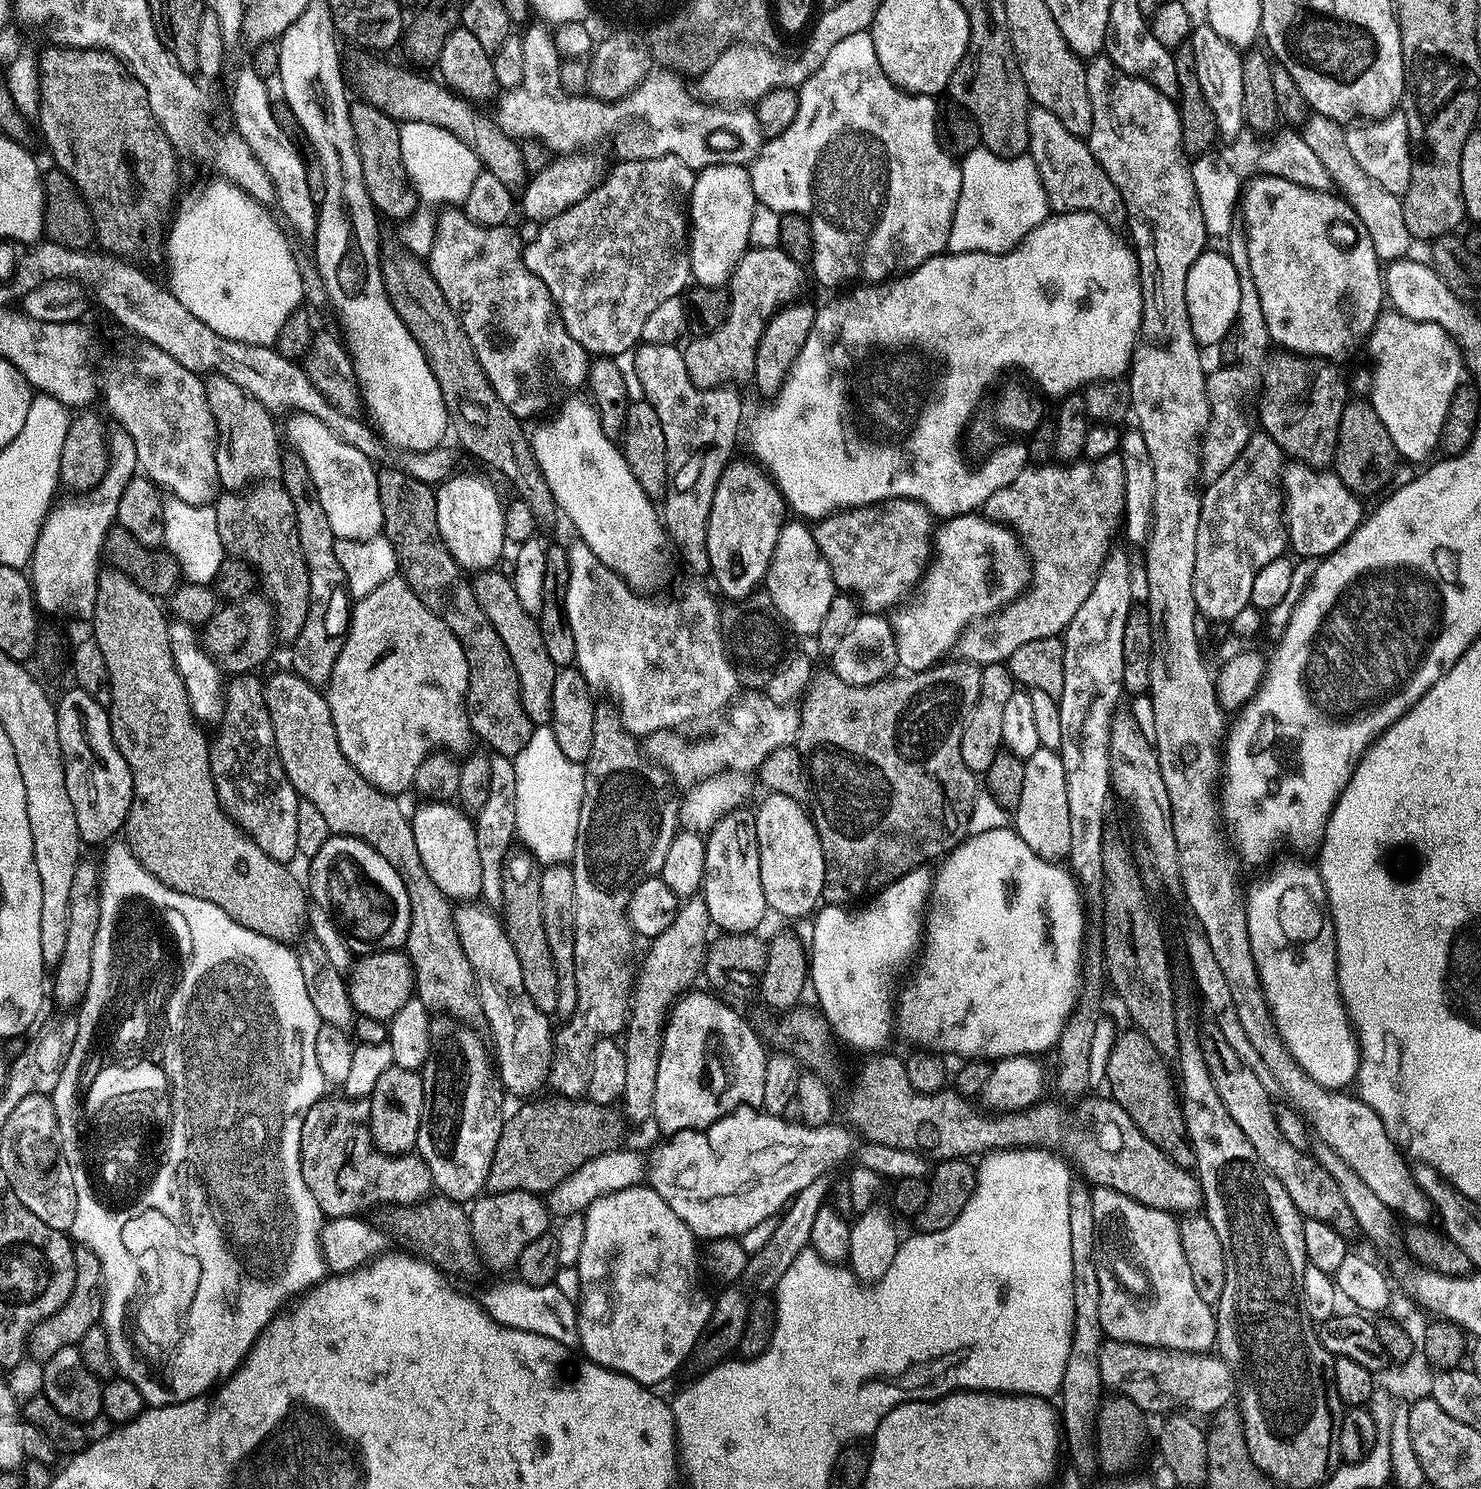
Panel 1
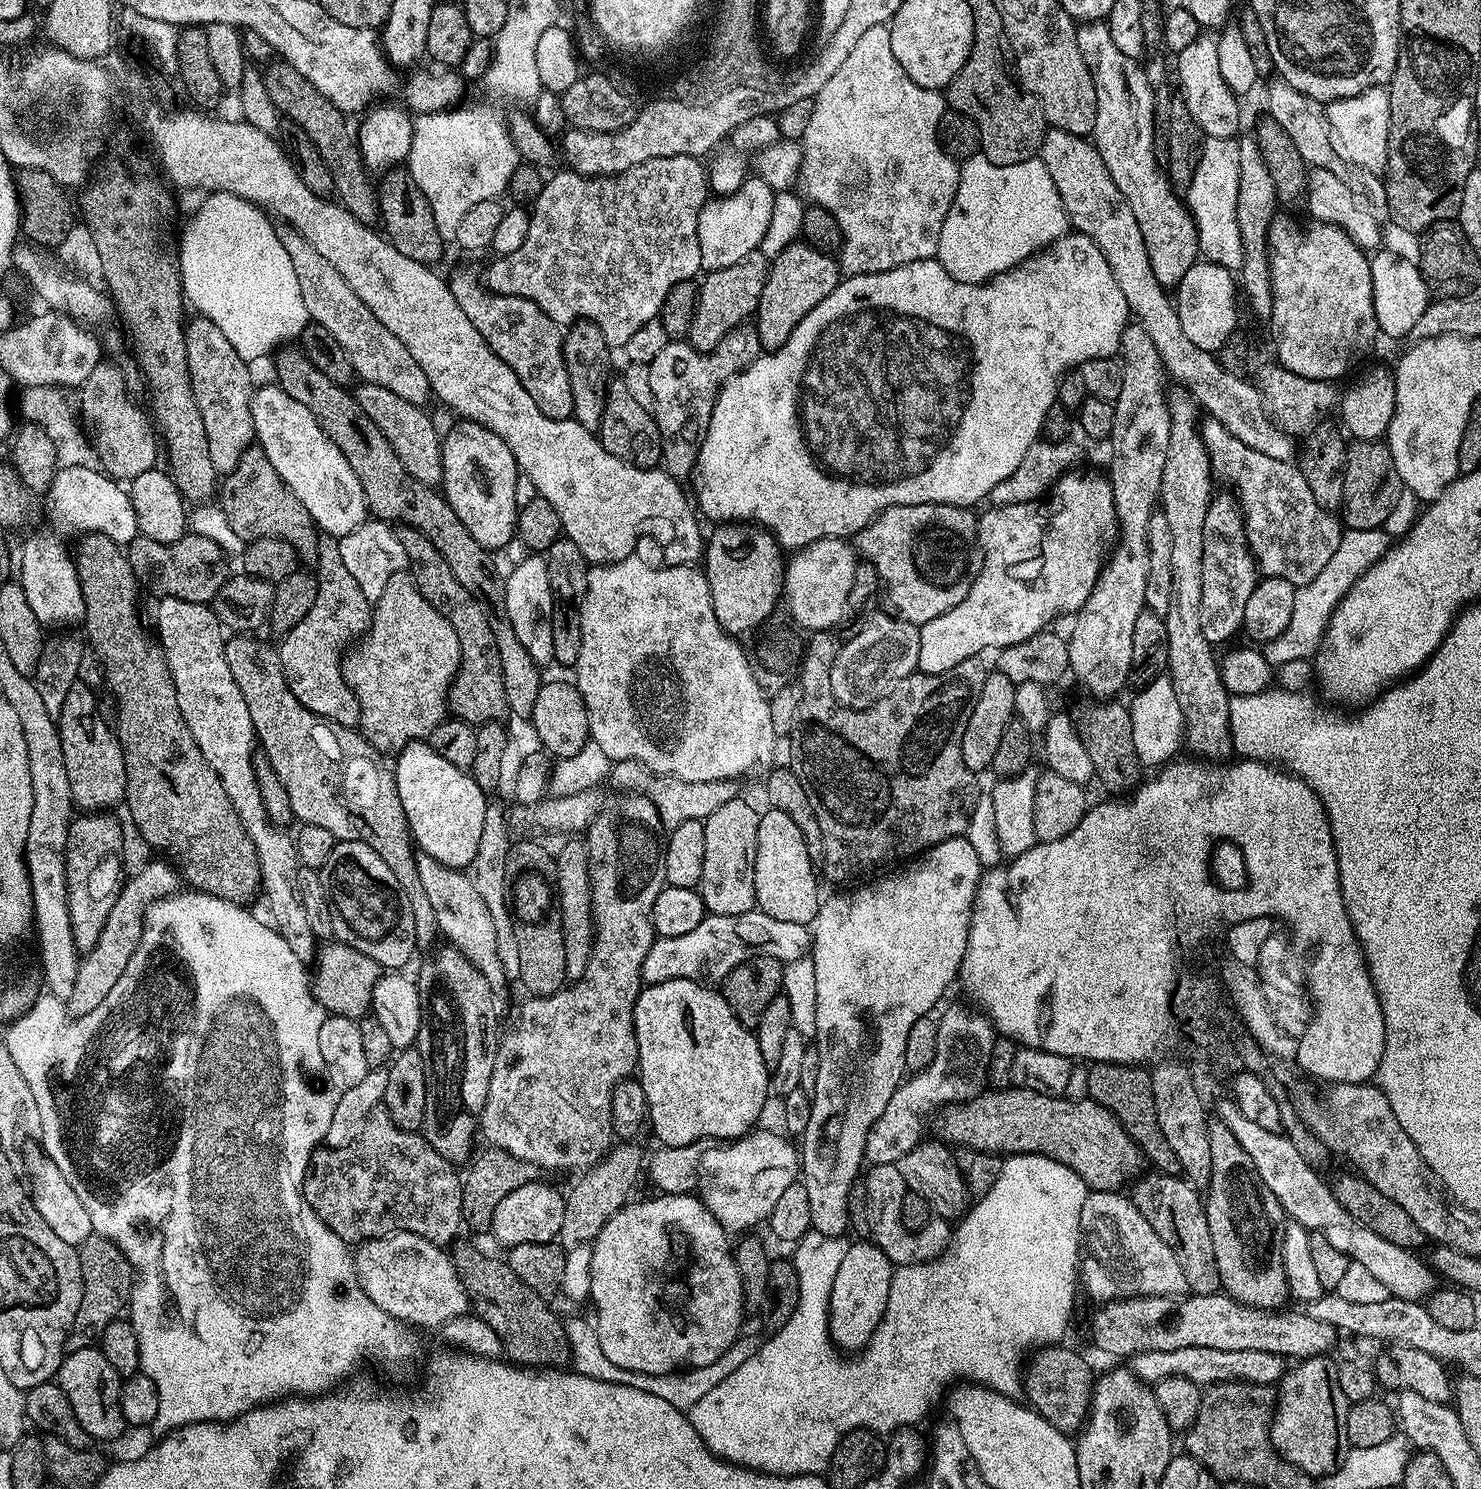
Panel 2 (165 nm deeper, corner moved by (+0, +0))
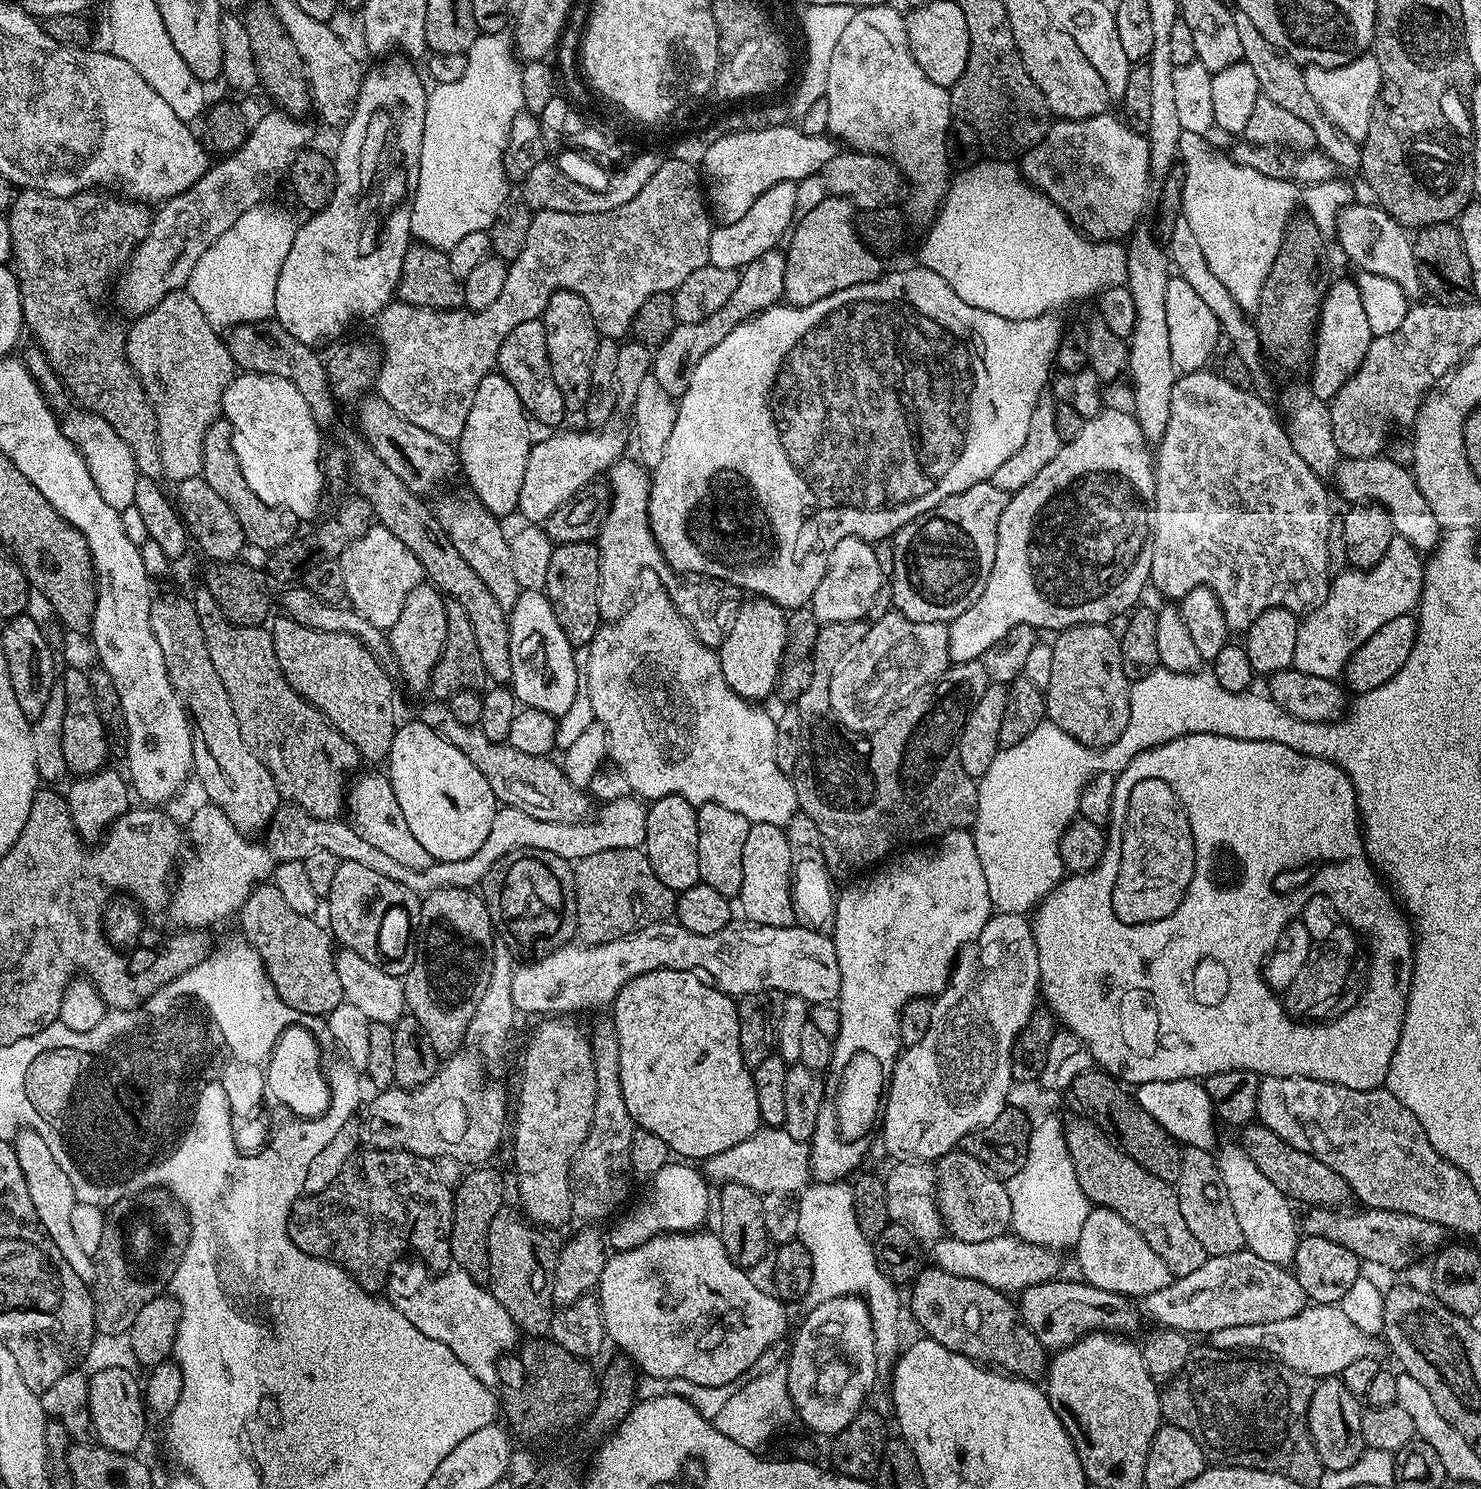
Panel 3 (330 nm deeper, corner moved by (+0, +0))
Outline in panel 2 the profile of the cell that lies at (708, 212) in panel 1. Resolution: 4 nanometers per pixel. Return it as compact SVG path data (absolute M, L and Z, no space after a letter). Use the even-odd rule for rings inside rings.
M749 178L738 186L729 196L713 195L702 206L702 214L698 214L698 246L702 250L701 269L705 273L714 270L722 270L726 266L734 266L734 262L742 262L746 254L757 251L766 234L766 226L770 224L770 210L774 210L774 198L776 193L772 187L759 178Z

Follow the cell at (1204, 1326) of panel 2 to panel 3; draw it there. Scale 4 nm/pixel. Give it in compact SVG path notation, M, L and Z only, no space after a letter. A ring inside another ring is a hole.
M1057 1278L1047 1280L1044 1284L1032 1284L1025 1288L1018 1296L1018 1307L1020 1319L1025 1326L1042 1342L1042 1346L1049 1350L1059 1350L1078 1342L1083 1336L1090 1335L1091 1332L1110 1332L1113 1334L1132 1334L1142 1321L1141 1313L1137 1305L1129 1297L1120 1296L1117 1292L1095 1288L1093 1284L1076 1280L1064 1280Z

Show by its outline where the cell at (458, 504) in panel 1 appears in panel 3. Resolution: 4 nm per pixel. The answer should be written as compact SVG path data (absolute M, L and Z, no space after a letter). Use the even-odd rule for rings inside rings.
M499 371L489 372L478 382L470 414L466 414L466 426L458 441L458 464L462 476L464 472L468 479L467 487L472 495L497 518L515 513L520 506L522 478L526 478L526 462L534 443L528 424L530 417L518 398L518 390L514 390Z

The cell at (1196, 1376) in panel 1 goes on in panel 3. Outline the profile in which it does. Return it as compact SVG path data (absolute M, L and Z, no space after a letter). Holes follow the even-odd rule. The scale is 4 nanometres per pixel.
M1312 1304L1305 1306L1294 1318L1282 1318L1278 1322L1258 1322L1254 1326L1226 1326L1226 1330L1207 1333L1207 1343L1218 1350L1238 1352L1251 1350L1256 1354L1271 1356L1286 1366L1313 1378L1336 1378L1358 1358L1379 1357L1382 1344L1379 1339L1367 1336L1339 1306Z

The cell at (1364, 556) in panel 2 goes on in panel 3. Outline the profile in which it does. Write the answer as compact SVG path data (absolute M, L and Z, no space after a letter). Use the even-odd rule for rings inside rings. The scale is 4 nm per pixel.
M1395 535L1381 560L1364 571L1345 570L1331 581L1326 602L1300 620L1292 668L1303 674L1336 680L1348 659L1386 622L1417 611L1424 585L1425 561L1406 538Z

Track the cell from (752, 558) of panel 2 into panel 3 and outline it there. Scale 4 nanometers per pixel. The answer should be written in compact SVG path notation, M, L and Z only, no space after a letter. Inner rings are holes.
M748 598L748 601L736 612L732 625L726 631L718 645L718 655L722 674L730 686L744 700L764 702L773 695L776 679L780 673L780 659L786 646L788 617L785 609L778 607L773 600Z

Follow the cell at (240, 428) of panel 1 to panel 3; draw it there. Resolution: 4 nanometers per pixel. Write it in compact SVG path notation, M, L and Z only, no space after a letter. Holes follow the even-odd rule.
M186 290L166 294L152 312L135 317L131 324L124 338L124 352L156 415L160 471L172 482L199 476L206 430L221 419L224 389L234 375L228 345Z

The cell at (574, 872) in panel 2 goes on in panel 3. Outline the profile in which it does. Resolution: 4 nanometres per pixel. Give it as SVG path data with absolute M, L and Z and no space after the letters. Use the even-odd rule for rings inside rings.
M617 846L602 850L598 854L590 854L586 858L575 861L574 875L576 877L576 936L585 945L614 942L614 938L622 938L651 924L662 924L675 917L677 893L662 886L662 882L658 882L658 874L654 874L648 856L641 849Z

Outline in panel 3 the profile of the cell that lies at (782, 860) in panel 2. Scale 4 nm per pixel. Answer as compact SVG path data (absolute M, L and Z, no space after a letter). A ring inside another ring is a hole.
M770 822L749 823L746 846L742 849L742 890L738 897L738 908L744 911L743 919L754 924L790 928L797 923L792 903L790 849L783 827Z

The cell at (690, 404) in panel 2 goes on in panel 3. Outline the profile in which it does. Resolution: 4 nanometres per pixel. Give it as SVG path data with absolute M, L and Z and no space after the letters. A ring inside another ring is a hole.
M779 247L771 248L766 254L754 258L754 262L739 269L740 281L734 294L730 294L730 298L726 298L726 303L720 309L714 310L710 318L702 318L702 322L690 322L689 324L677 323L670 338L666 338L666 342L662 342L660 347L655 349L652 362L651 373L657 376L658 383L665 390L666 396L673 398L683 396L694 366L698 366L701 358L714 346L718 346L718 342L722 342L722 338L726 338L726 334L730 334L734 326L751 320L760 312L783 301L785 270L784 252Z

